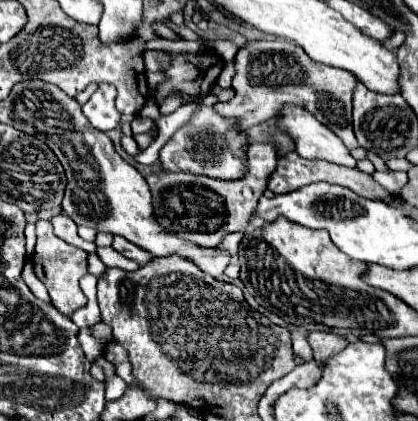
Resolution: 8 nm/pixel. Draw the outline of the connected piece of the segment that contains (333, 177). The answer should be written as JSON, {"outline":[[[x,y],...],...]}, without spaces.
{"outline":[[[290,151],[284,157],[280,157],[282,163],[278,163],[276,171],[272,173],[272,177],[268,177],[268,189],[272,193],[286,193],[290,189],[298,189],[302,185],[314,183],[314,181],[326,181],[326,183],[336,183],[336,185],[344,185],[350,187],[352,191],[356,191],[362,197],[370,197],[370,199],[388,199],[390,193],[386,189],[382,189],[376,181],[372,181],[370,175],[358,171],[358,169],[350,169],[350,167],[342,167],[342,165],[334,165],[328,161],[306,161],[304,157],[300,157],[298,153]]]}

